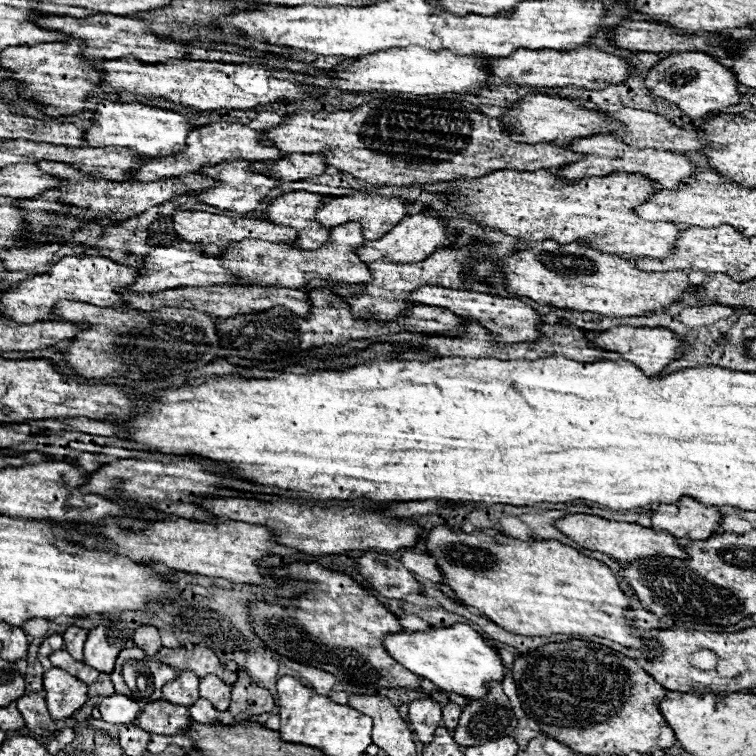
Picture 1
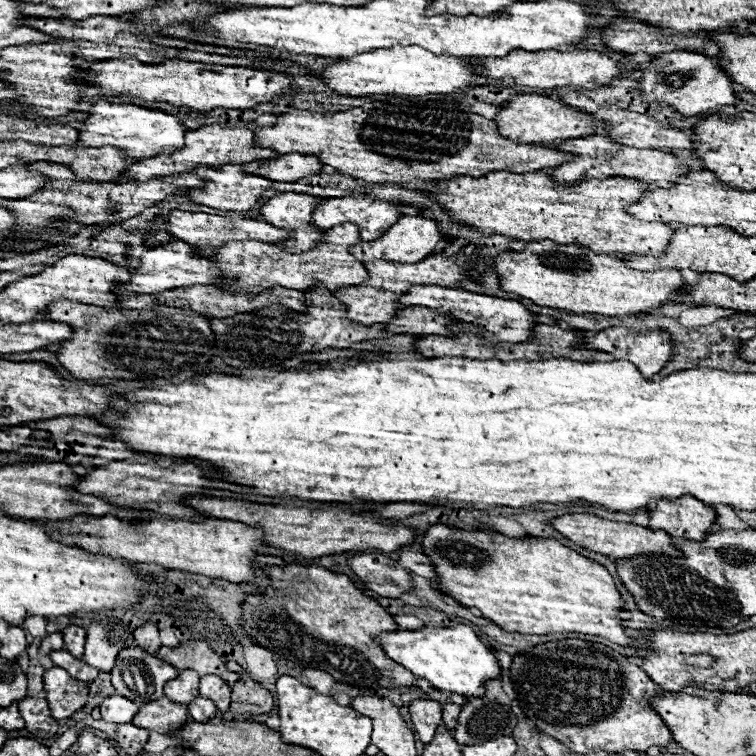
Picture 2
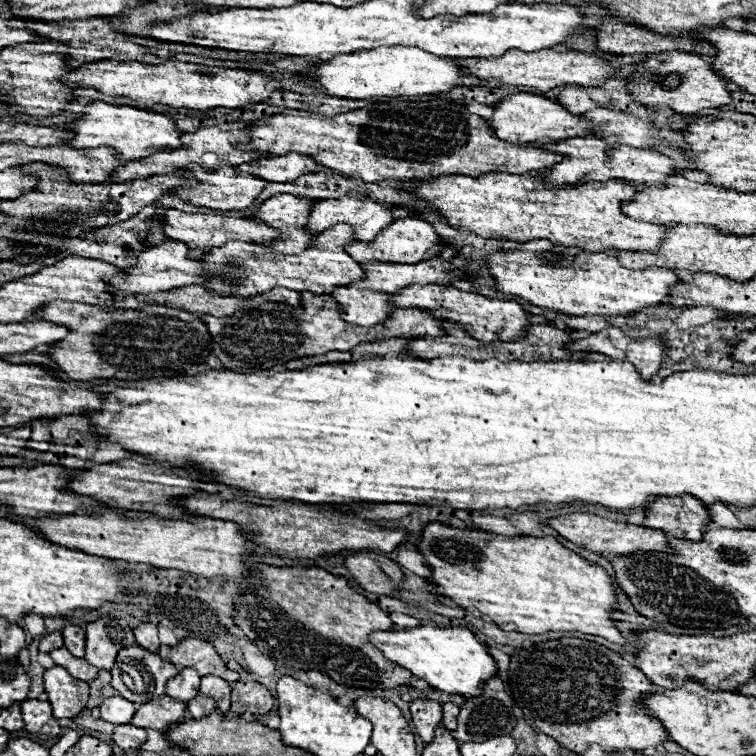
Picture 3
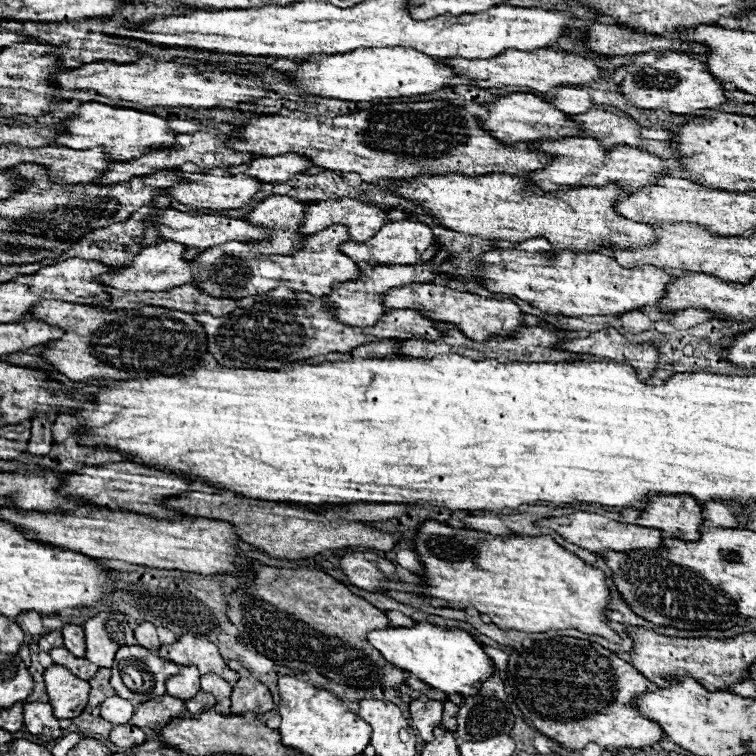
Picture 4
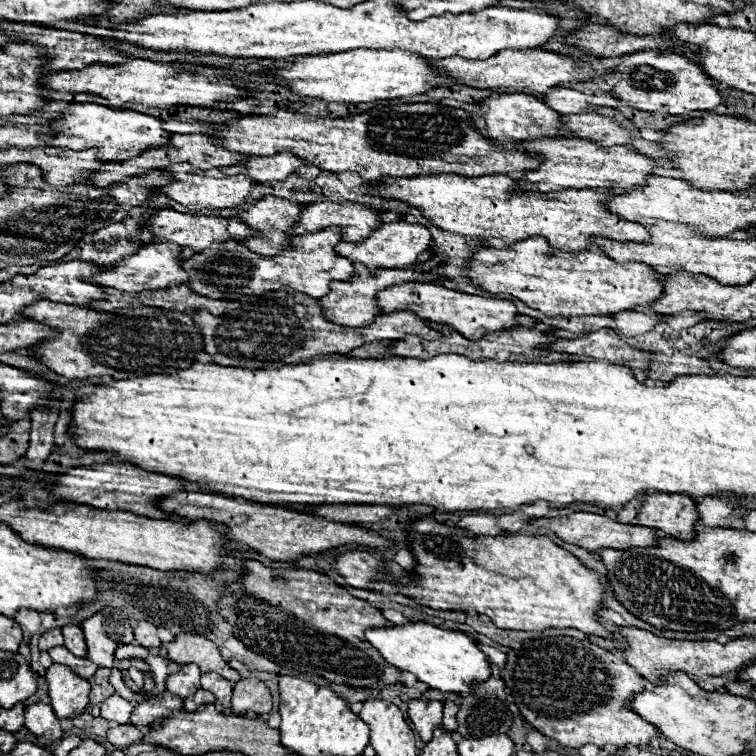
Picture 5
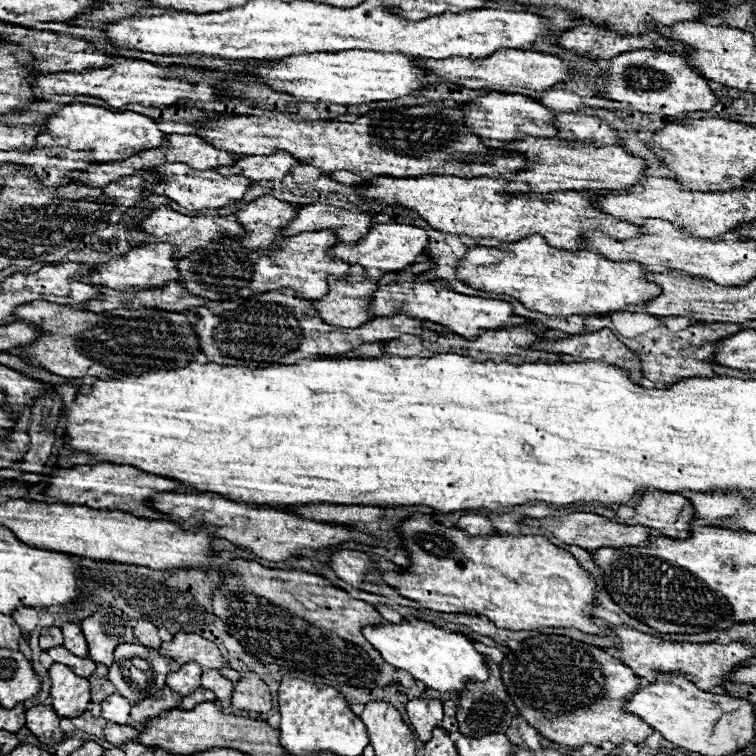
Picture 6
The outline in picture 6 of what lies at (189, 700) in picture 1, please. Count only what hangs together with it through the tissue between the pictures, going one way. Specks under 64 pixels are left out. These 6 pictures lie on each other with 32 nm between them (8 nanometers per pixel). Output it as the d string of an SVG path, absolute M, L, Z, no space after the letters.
M184 664L180 666L178 672L172 672L166 678L166 684L180 696L186 696L196 688L200 688L200 676L202 676L202 668L198 668L198 664Z

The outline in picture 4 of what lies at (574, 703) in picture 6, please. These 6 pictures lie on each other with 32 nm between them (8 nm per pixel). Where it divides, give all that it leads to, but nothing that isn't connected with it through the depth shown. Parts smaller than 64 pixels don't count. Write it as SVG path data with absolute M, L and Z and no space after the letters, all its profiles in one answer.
M546 638L536 640L528 648L512 650L506 668L506 686L512 688L516 704L524 718L544 736L560 742L566 748L582 750L586 744L594 742L602 748L646 748L658 742L664 734L658 724L642 718L634 708L636 696L648 690L648 680L632 666L618 658L614 652L602 648L600 644L578 640L578 638Z

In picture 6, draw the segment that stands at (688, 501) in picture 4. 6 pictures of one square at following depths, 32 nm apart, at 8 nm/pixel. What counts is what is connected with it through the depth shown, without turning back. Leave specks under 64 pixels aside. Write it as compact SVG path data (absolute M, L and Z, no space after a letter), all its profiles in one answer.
M644 492L640 502L634 506L634 516L630 520L612 518L614 522L628 526L646 526L668 538L688 538L688 526L694 520L692 504L680 496L670 492Z

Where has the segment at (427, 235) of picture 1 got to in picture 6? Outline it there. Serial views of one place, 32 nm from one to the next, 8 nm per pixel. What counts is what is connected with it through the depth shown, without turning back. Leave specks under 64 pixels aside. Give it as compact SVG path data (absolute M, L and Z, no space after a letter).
M376 224L370 228L366 236L358 242L348 242L348 244L336 244L330 248L330 256L334 260L346 260L348 264L360 264L364 268L366 280L380 280L388 272L398 272L404 270L408 264L416 260L418 254L424 252L424 246L428 244L426 230L410 224Z

